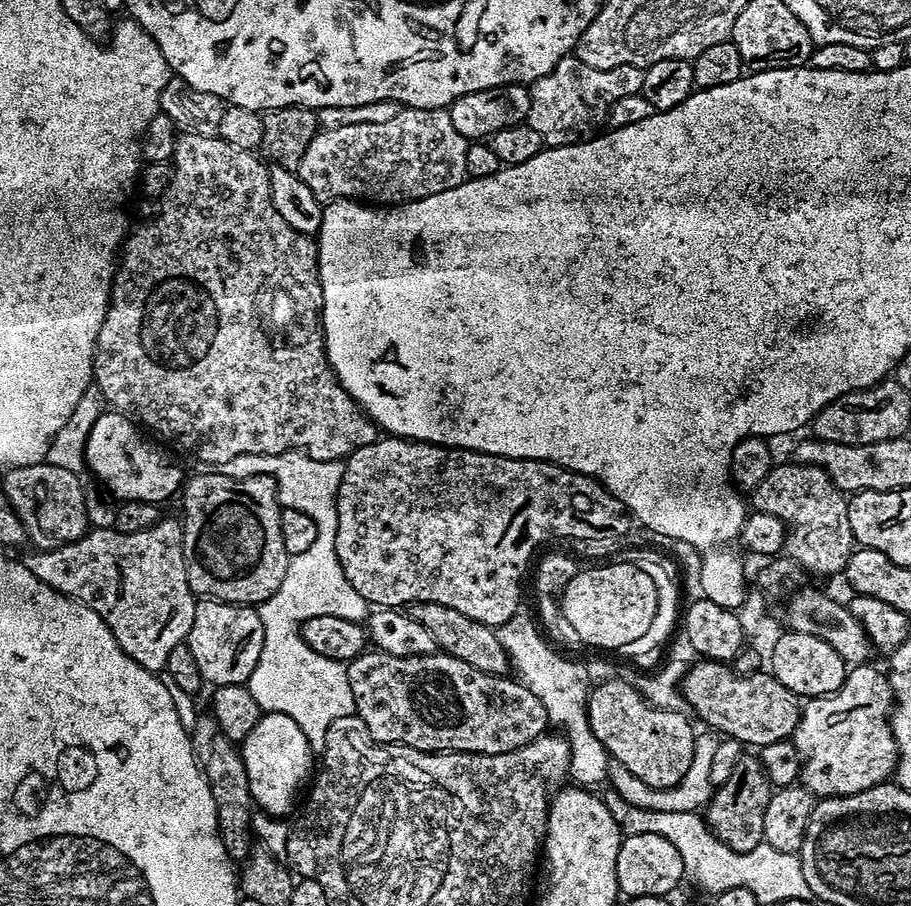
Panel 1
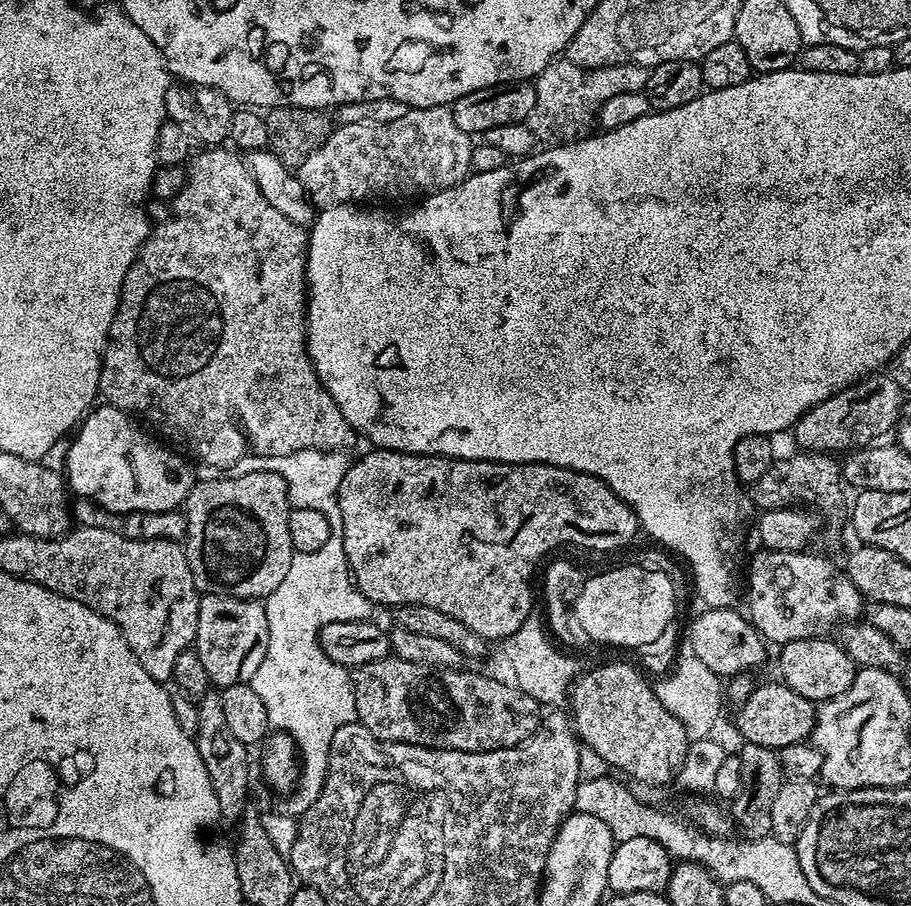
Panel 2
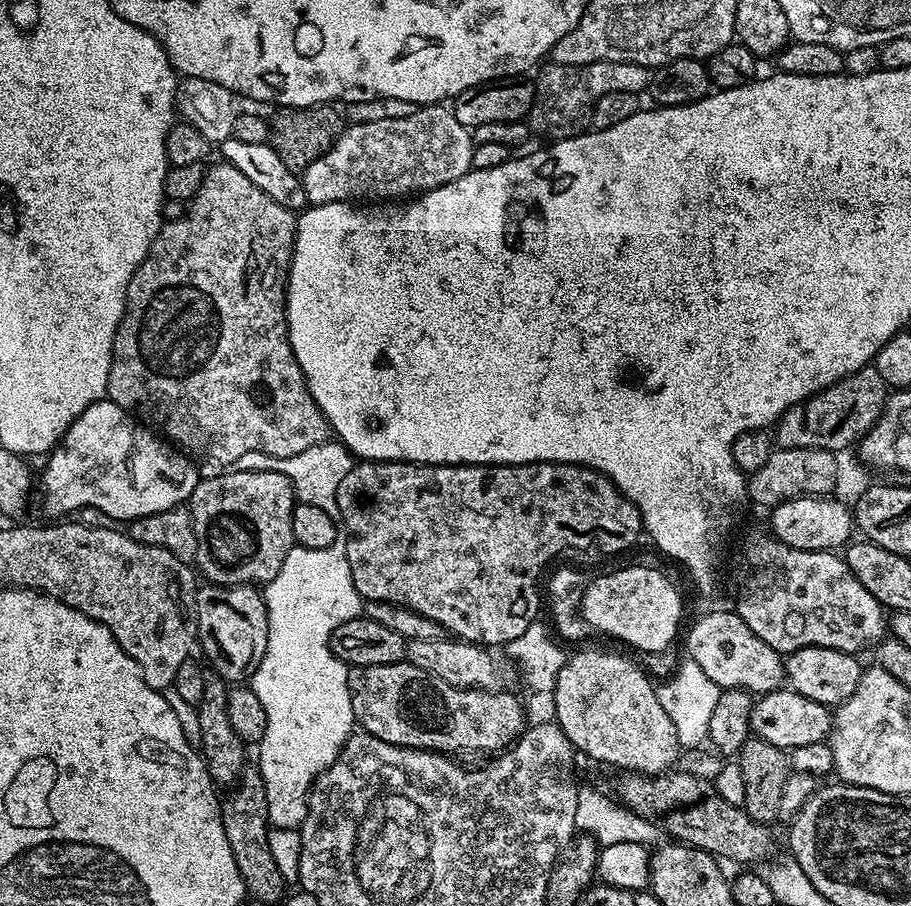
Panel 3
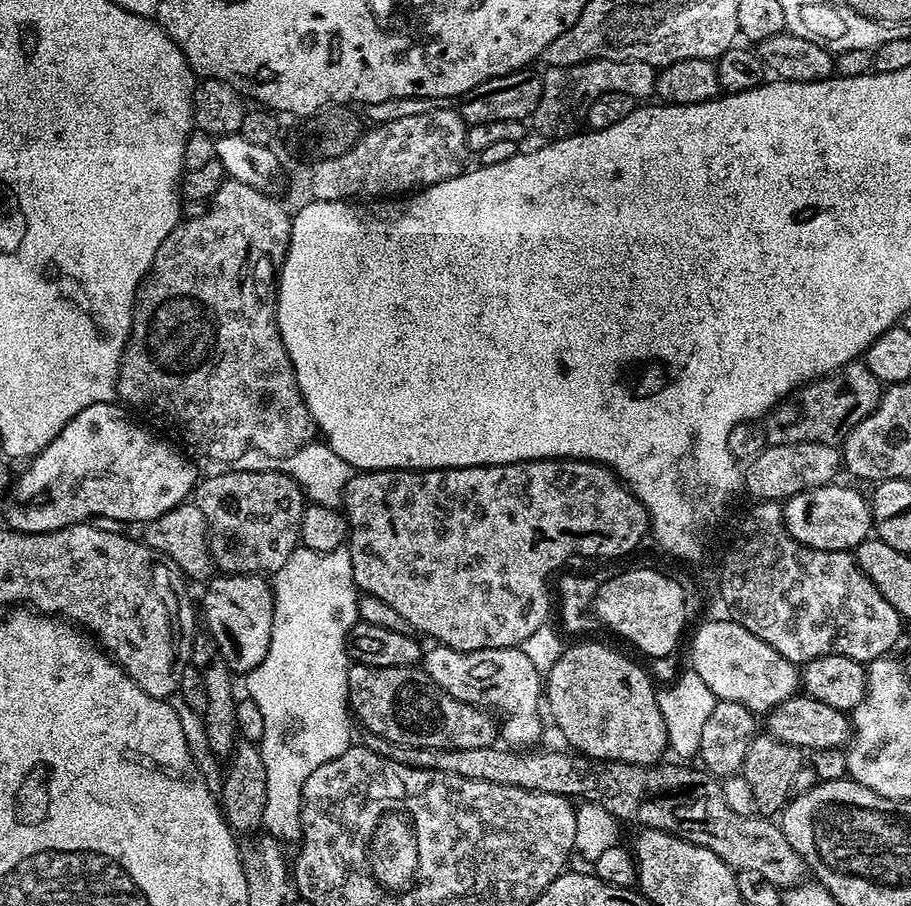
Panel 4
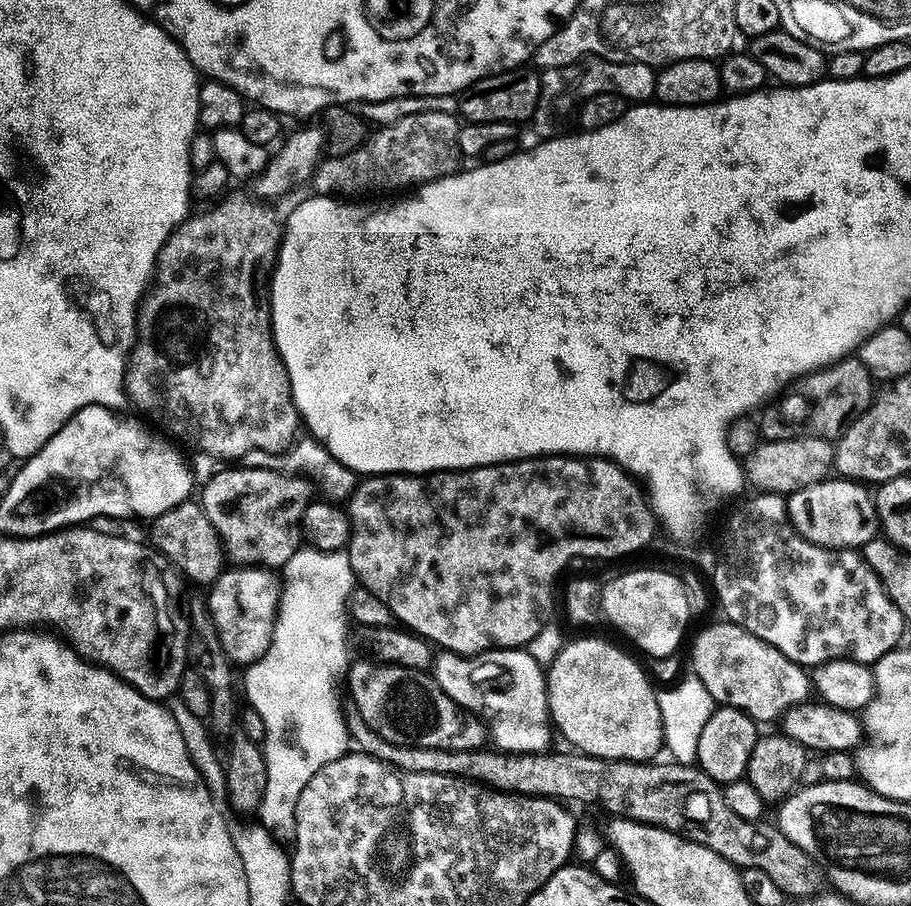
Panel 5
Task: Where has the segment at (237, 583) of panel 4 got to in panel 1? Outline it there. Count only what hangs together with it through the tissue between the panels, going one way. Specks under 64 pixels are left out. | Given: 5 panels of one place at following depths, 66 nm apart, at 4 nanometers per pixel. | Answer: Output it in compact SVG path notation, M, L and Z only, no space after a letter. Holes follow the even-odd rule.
M197 599L194 626L186 641L194 662L202 674L204 684L224 687L247 685L264 645L264 627L259 611L246 604L228 604L224 600Z

